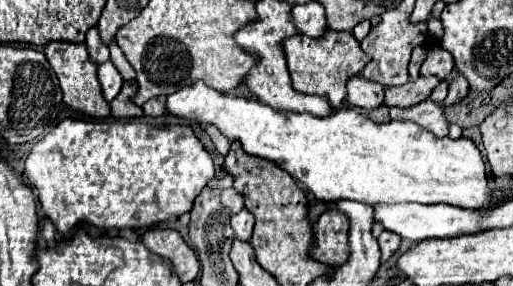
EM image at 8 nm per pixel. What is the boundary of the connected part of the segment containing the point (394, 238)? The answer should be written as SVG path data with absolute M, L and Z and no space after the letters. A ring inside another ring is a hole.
M383 230L379 236L379 248L381 248L381 260L387 260L401 244L401 238L397 234L391 234L389 230Z

